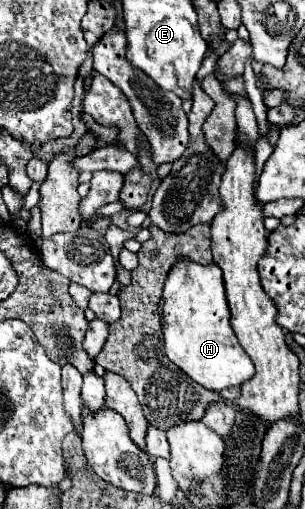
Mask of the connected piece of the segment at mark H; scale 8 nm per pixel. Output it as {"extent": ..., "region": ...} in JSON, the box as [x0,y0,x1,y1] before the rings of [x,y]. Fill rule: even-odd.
{"extent":[160,257,254,391],"region":[[[186,257],[176,259],[164,283],[160,305],[164,353],[190,379],[206,389],[222,391],[242,385],[242,381],[248,381],[254,375],[252,359],[232,333],[230,309],[224,297],[224,281],[216,263],[200,265]]]}

